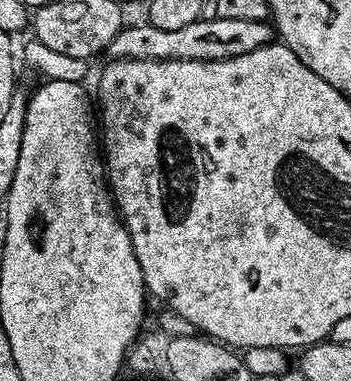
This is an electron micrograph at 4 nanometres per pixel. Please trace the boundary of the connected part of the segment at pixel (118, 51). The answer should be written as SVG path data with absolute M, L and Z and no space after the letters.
M204 16L189 23L189 27L177 27L177 31L161 31L149 23L124 27L115 36L110 56L132 61L168 61L169 59L193 59L194 61L228 61L237 55L249 55L261 47L272 44L273 29L267 21L253 19L217 19Z

